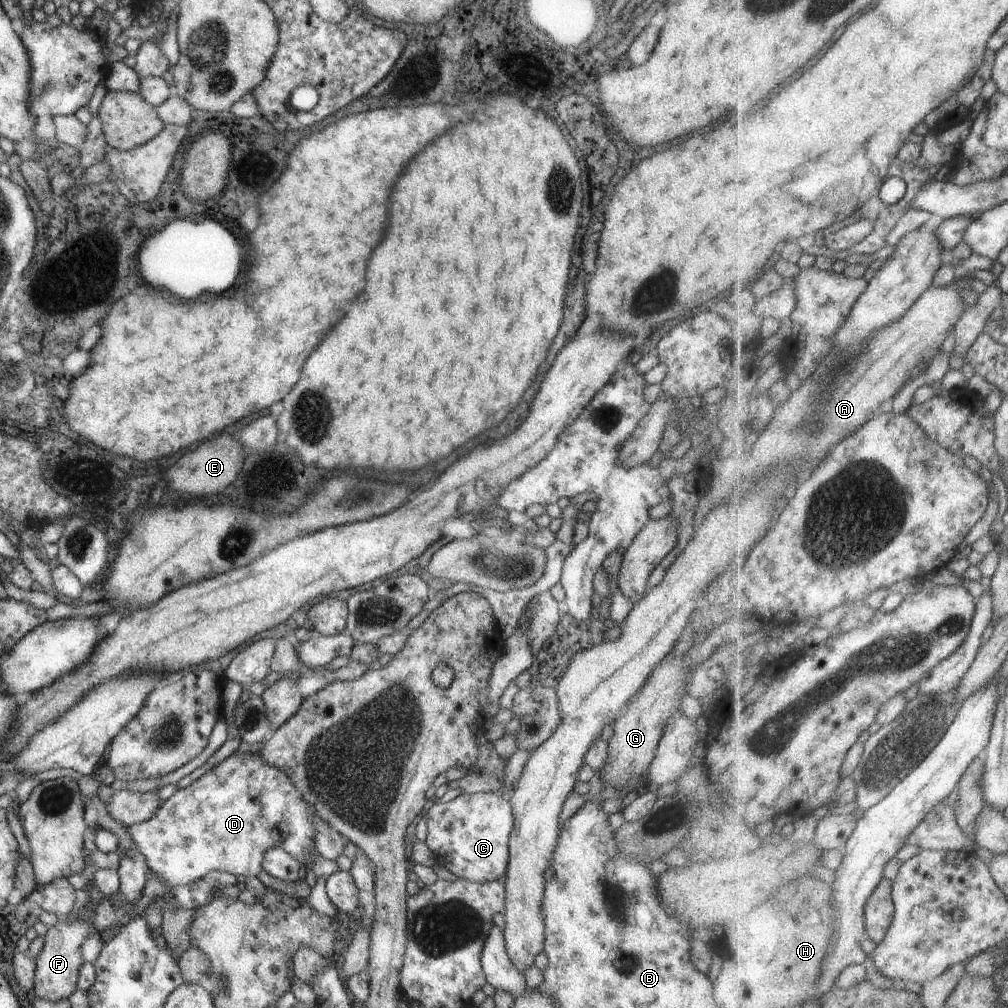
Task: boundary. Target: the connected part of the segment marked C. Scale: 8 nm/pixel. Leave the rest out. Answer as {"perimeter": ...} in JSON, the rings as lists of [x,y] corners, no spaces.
{"perimeter":[[[500,792],[461,793],[449,802],[435,802],[426,810],[425,818],[425,843],[440,866],[444,866],[460,879],[475,883],[491,883],[506,874],[509,838],[514,830],[514,815],[509,796]]]}

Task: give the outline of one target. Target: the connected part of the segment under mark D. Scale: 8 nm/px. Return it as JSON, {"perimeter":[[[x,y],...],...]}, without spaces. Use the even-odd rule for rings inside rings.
{"perimeter":[[[234,751],[225,760],[221,761],[216,766],[212,767],[204,775],[201,775],[196,781],[192,782],[190,786],[178,789],[170,798],[165,800],[158,809],[155,815],[143,823],[133,824],[131,827],[127,827],[130,838],[134,841],[137,849],[146,857],[147,865],[150,872],[154,872],[160,880],[168,883],[172,886],[189,885],[191,882],[201,879],[212,871],[226,871],[232,873],[238,880],[244,880],[245,878],[254,878],[254,876],[260,876],[260,866],[263,861],[264,853],[271,848],[280,847],[285,851],[288,851],[294,858],[297,858],[302,864],[304,864],[304,872],[311,874],[307,866],[307,859],[315,850],[315,828],[313,820],[318,817],[318,814],[313,810],[312,805],[309,805],[298,792],[298,789],[294,786],[293,782],[290,782],[290,778],[282,770],[273,766],[268,766],[266,762],[261,759],[261,756],[257,753],[243,753]]]}

